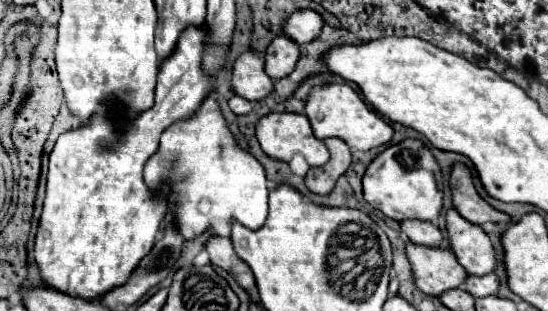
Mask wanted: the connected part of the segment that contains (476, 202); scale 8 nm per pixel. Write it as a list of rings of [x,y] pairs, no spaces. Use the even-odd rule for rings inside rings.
[[[455,163],[451,171],[451,193],[453,193],[453,205],[457,211],[471,223],[483,225],[487,221],[511,225],[511,217],[503,211],[493,209],[475,189],[471,169],[465,163]]]

